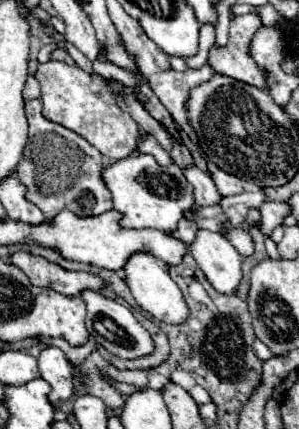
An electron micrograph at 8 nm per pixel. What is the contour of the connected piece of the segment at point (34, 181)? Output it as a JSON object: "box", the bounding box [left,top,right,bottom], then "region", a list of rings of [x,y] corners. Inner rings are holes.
{"box":[17,99,111,221],"region":[[[33,99],[25,103],[29,119],[29,141],[25,145],[17,177],[27,185],[31,201],[39,205],[45,219],[49,221],[59,213],[59,209],[71,209],[77,215],[99,215],[109,211],[111,195],[99,177],[103,167],[103,155],[87,143],[81,135],[69,131],[67,127],[53,123],[41,115],[41,101]],[[41,183],[71,183],[71,185],[41,185]]]}

